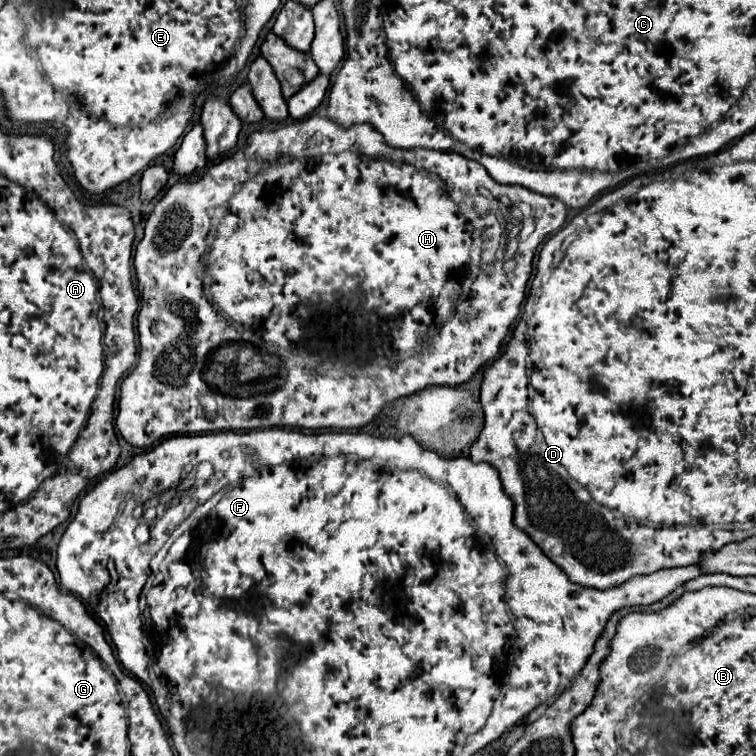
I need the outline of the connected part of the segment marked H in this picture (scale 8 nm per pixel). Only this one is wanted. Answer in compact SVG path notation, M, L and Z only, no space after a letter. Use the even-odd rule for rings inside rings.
M311 114L311 116L307 116L307 118L303 118L303 120L291 120L291 122L269 122L269 124L265 124L265 126L263 126L263 128L259 128L259 130L257 130L257 132L253 132L253 134L251 134L251 136L249 136L249 138L247 138L247 140L245 140L245 144L243 144L243 148L239 148L239 150L237 150L237 152L235 152L235 154L229 154L229 156L225 156L225 158L223 158L223 160L219 160L219 162L217 162L217 164L213 164L213 166L209 166L209 168L207 168L207 170L205 170L205 172L203 172L203 174L201 174L201 178L199 178L199 180L195 180L195 178L185 178L185 180L179 180L179 182L177 182L177 184L173 184L173 186L171 186L171 188L169 188L169 190L167 190L167 192L165 192L165 196L163 196L163 198L161 198L161 200L159 200L159 202L157 202L157 206L155 206L155 208L153 208L153 212L151 212L151 214L149 214L149 218L147 218L147 224L145 224L145 236L143 236L143 240L141 240L141 242L139 242L139 246L137 246L137 252L135 252L135 272L137 272L137 282L139 282L139 294L141 294L141 310L139 310L139 328L137 328L137 330L139 330L139 344L141 344L141 350L139 350L139 362L137 362L137 366L135 366L135 368L133 368L133 374L131 374L131 372L129 372L129 376L127 376L127 378L125 378L125 380L123 380L123 384L121 384L121 398L119 398L119 412L117 412L117 420L115 420L115 426L117 426L117 430L119 430L119 434L121 434L121 436L123 436L123 438L125 438L125 440L127 440L127 442L129 442L129 444L131 444L131 446L137 446L137 448L151 448L151 446L153 446L153 444L157 444L157 442L159 442L159 440L163 440L163 438L167 438L167 436L177 436L177 432L179 432L179 434L191 434L191 432L221 432L221 430L259 430L259 428L271 428L271 426L297 426L297 428L315 428L315 430L317 430L317 428L341 428L341 430L343 430L343 428L361 428L361 426L365 426L365 424L369 424L369 422L373 422L373 420L375 420L375 418L377 418L377 416L379 416L379 414L381 414L381 410L383 410L383 406L385 406L385 404L391 404L391 402L395 402L395 400L399 400L399 398L403 398L403 396L409 396L409 394L413 394L413 392L419 392L419 390L421 390L421 388L427 388L427 386L435 386L435 384L445 384L445 386L459 386L459 384L463 384L463 382L469 382L469 380L471 380L471 378L473 378L473 374L475 374L475 372L477 372L477 370L479 370L479 368L481 368L481 366L485 366L485 364L487 364L487 362L489 362L489 360L493 360L493 358L495 358L495 356L497 356L497 354L499 354L499 348L501 348L501 344L503 344L503 340L505 340L505 336L507 336L507 332L509 332L509 328L511 328L511 324L513 324L513 322L515 322L515 318L517 318L517 316L519 316L519 306L521 306L521 302L523 302L523 298L525 298L525 286L527 286L527 280L529 280L529 276L531 276L531 264L533 264L533 254L535 254L535 250L537 250L537 246L539 246L539 244L541 244L541 242L543 242L543 240L545 240L545 238L547 238L547 236L549 236L549 234L553 234L553 232L557 232L557 230L559 230L559 228L561 228L561 226L563 226L563 224L565 224L565 218L567 218L567 206L565 206L565 204L563 204L563 202L561 202L561 200L557 200L557 198L553 198L553 196L541 196L541 194L535 194L535 192L531 192L531 190L527 190L527 188L521 188L521 186L513 186L513 184L499 184L499 182L495 182L495 180L493 180L493 178L491 178L491 176L489 176L489 174L487 174L487 170L485 170L485 168L483 168L483 166L481 166L481 164L479 164L479 162L475 162L475 160L469 160L469 158L465 158L465 156L461 156L461 154L451 154L451 152L433 152L433 150L425 150L425 148L415 148L415 150L399 150L399 148L391 148L391 146L387 146L387 144L385 144L385 142L383 142L383 136L381 136L381 134L379 134L379 132L377 132L377 130L375 130L375 128L373 128L373 126L371 126L371 124L355 124L355 126L349 126L349 128L343 128L343 126L339 126L339 124L337 124L337 122L333 122L333 120L329 120L329 118L327 118L327 116L319 116L319 114ZM319 134L327 134L327 142L317 142L317 140L319 140ZM451 182L453 182L453 184L477 184L477 186L479 186L479 184L481 184L481 186L483 186L483 188L489 188L489 190L491 190L491 194L493 194L493 196L495 196L495 198L497 198L497 196L501 196L501 194L503 194L503 196L507 196L507 198L509 198L509 200L511 200L511 202L513 202L513 204L517 204L517 202L525 202L525 204L529 204L529 206L531 206L531 208L533 208L533 216L535 216L535 230L533 230L533 240L529 240L529 244L525 244L525 240L523 240L523 242L521 242L521 244L519 244L519 254L515 254L515 260L517 260L517 266L515 266L515 270L513 270L513 271L510 271L510 272L505 272L505 271L504 271L504 270L503 270L503 268L502 268L502 266L501 266L501 268L499 268L499 266L491 266L491 268L490 268L490 270L489 270L489 271L488 271L488 272L487 272L487 273L486 273L486 274L487 274L487 277L488 277L488 280L485 280L485 278L483 278L483 276L479 276L479 278L477 278L477 282L475 282L475 281L474 281L474 282L473 282L473 284L472 284L472 286L471 286L471 296L469 296L469 298L467 298L467 300L465 300L465 298L463 298L463 292L461 292L461 278L465 278L465 274L467 274L467 264L469 264L469 254L471 254L471 244L473 244L473 240L471 240L471 230L473 230L473 224L471 224L471 222L469 222L469 220L467 220L467 218L465 218L465 216L463 216L463 214L461 214L461 210L459 210L459 208L457 208L457 202L455 202L455 200L453 200L453 198L451 198L451 196L449 196L449 194L447 194L447 192L445 192L445 184L451 184ZM219 204L227 204L227 210L229 210L229 214L227 214L227 216L225 216L225 218L221 218L221 222L219 222L219 226L217 226L217 234L215 234L215 238L213 238L213 240L211 240L211 244L209 244L209 246L207 246L207 244L205 244L205 238L207 238L207 232L209 232L209 220L207 220L207 218L209 218L209 216L207 216L207 208L215 208L215 206L219 206ZM203 268L207 268L207 276L209 276L209 292L207 292L207 294L205 294L205 290L203 290L203 274L205 274L205 270L203 270ZM217 310L221 310L221 312L223 312L223 314L225 314L225 316L227 316L227 318L229 318L229 320L223 320L223 318L221 318L221 314L219 314L219 312L217 312ZM251 344L253 344L253 346L257 346L257 348L261 348L261 350L263 350L263 352L269 352L269 354L275 354L275 356L281 356L281 358L283 358L283 360L287 360L287 358L293 358L293 360L305 360L305 369L304 369L304 368L301 368L301 367L298 367L298 366L297 366L297 365L296 365L296 364L291 364L291 366L292 366L292 367L290 367L290 368L289 368L289 370L288 370L288 371L289 371L289 372L288 372L288 374L287 374L287 370L285 370L285 366L283 366L283 364L279 364L279 368L273 368L273 366L269 366L269 364L265 364L265 362L263 362L263 360L261 360L261 356L259 356L259 354L257 354L257 352L255 352L255 348L253 348L253 346L251 346ZM211 350L215 350L215 352L213 352L213 354L211 354L211 356L209 356L209 364L207 364L207 370L205 370L205 382L207 382L207 384L209 384L209 386L211 386L211 390L213 390L213 392L219 392L219 394L225 394L225 396L235 396L235 398L231 398L231 400L223 400L223 398L221 398L221 400L203 400L203 396L207 396L207 394L211 394L211 390L209 390L209 386L207 386L207 384L205 384L205 382L203 382L203 378L201 378L201 370L203 370L203 366L205 366L205 360L207 360L207 354L209 354L209 352L211 352ZM307 359L317 359L317 360L319 360L319 362L316 362L316 363L315 363L315 362L310 362L310 368L307 368L307 367L306 367L306 360L307 360ZM313 376L315 376L315 386L311 386L311 388L307 388L307 402L241 402L241 398L247 398L247 396L255 396L255 394L263 394L263 392L273 392L273 390L279 390L279 388L283 388L283 386L285 386L285 389L290 389L290 390L291 390L291 391L290 391L290 392L291 392L291 394L293 394L293 396L297 396L297 392L301 392L301 388L305 388L305 380L309 380L309 378L313 378Z

